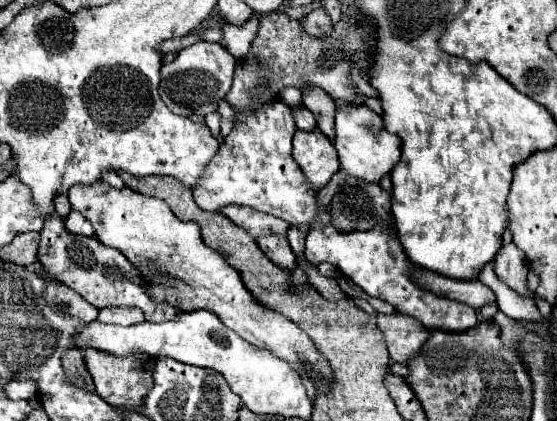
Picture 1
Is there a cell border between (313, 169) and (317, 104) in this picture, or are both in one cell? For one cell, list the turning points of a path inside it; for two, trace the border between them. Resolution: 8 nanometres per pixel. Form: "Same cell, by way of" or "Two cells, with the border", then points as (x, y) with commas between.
Two cells, with the border (317, 127), (318, 130), (322, 131), (322, 134), (324, 136), (327, 136), (331, 141), (333, 141)

